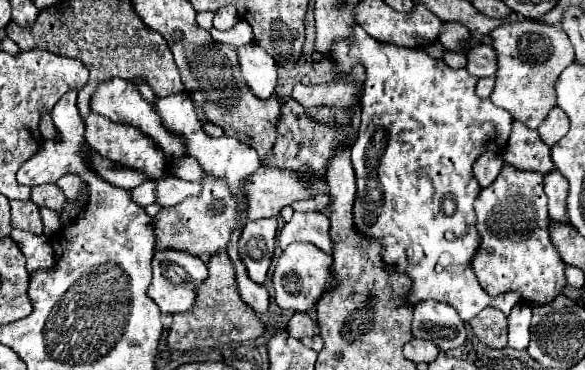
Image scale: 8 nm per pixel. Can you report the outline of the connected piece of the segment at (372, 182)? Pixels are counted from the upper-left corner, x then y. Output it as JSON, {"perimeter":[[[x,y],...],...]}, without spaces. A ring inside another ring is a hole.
{"perimeter":[[[353,26],[353,32],[345,40],[335,40],[335,48],[329,60],[346,73],[351,62],[365,66],[363,84],[363,108],[359,138],[351,148],[351,164],[357,176],[357,198],[353,204],[353,224],[365,236],[381,242],[383,262],[387,270],[407,274],[413,280],[407,306],[417,306],[423,300],[437,300],[453,306],[461,320],[469,322],[483,308],[493,306],[509,316],[511,308],[519,302],[515,292],[503,296],[489,296],[477,282],[469,262],[481,244],[481,236],[475,230],[473,202],[481,192],[471,166],[473,162],[495,148],[499,140],[499,152],[507,146],[513,116],[503,108],[497,108],[489,98],[479,98],[475,86],[479,78],[471,76],[465,68],[453,70],[443,60],[431,58],[425,50],[399,48],[395,44],[381,44],[373,40],[361,26]]]}

